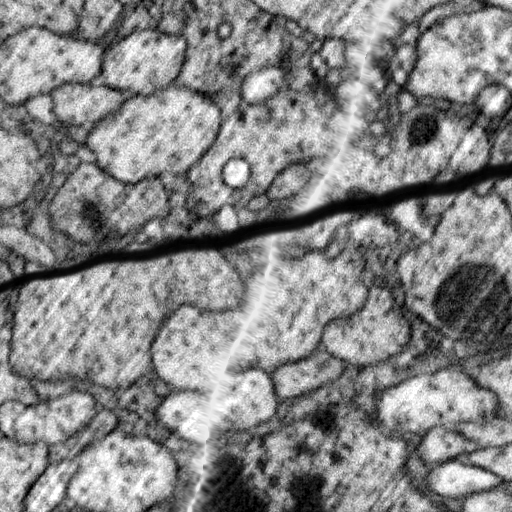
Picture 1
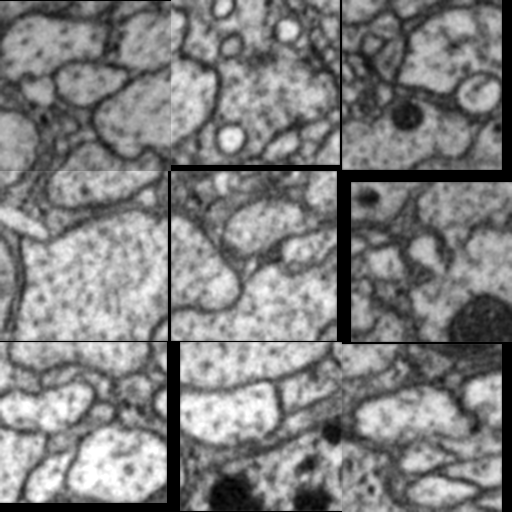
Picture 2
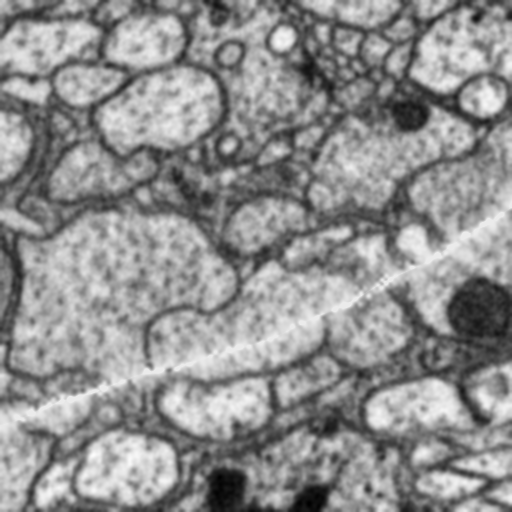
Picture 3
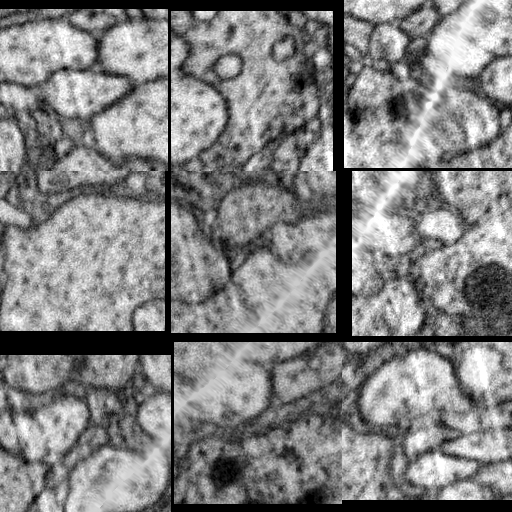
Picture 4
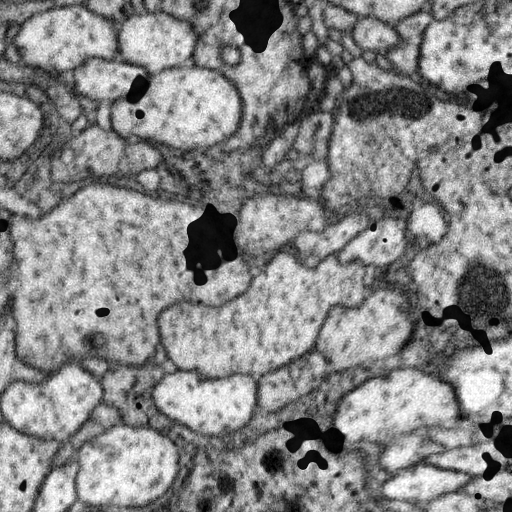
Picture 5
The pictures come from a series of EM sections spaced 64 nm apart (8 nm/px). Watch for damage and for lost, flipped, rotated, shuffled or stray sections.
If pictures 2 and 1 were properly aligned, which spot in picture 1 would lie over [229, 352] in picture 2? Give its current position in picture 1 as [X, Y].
[217, 349]

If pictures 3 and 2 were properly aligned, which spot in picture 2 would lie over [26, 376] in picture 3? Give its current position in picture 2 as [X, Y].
[27, 363]

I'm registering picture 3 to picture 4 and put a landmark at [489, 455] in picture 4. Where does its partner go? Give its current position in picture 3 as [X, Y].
[488, 469]

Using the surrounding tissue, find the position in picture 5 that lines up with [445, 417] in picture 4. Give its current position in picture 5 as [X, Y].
[441, 435]

